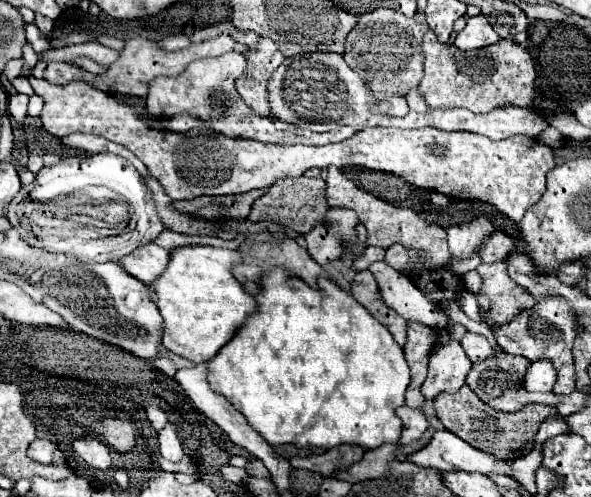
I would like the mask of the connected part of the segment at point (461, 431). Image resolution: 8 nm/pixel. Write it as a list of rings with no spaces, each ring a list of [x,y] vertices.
[[[461,386],[457,394],[439,394],[435,400],[435,412],[437,418],[443,422],[447,430],[463,438],[467,444],[471,444],[477,450],[483,450],[487,454],[493,454],[499,460],[515,460],[519,456],[525,456],[535,446],[535,434],[545,418],[549,418],[553,412],[557,412],[551,406],[545,404],[529,404],[513,414],[505,414],[501,410],[495,410],[481,402],[477,394],[469,386]]]

